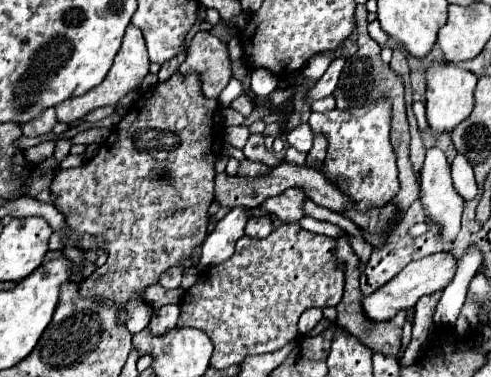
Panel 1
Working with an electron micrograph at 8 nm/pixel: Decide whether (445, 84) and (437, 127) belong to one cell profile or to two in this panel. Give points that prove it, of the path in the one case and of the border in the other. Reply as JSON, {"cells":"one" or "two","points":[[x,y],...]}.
{"cells":"one","points":[[443,106]]}

